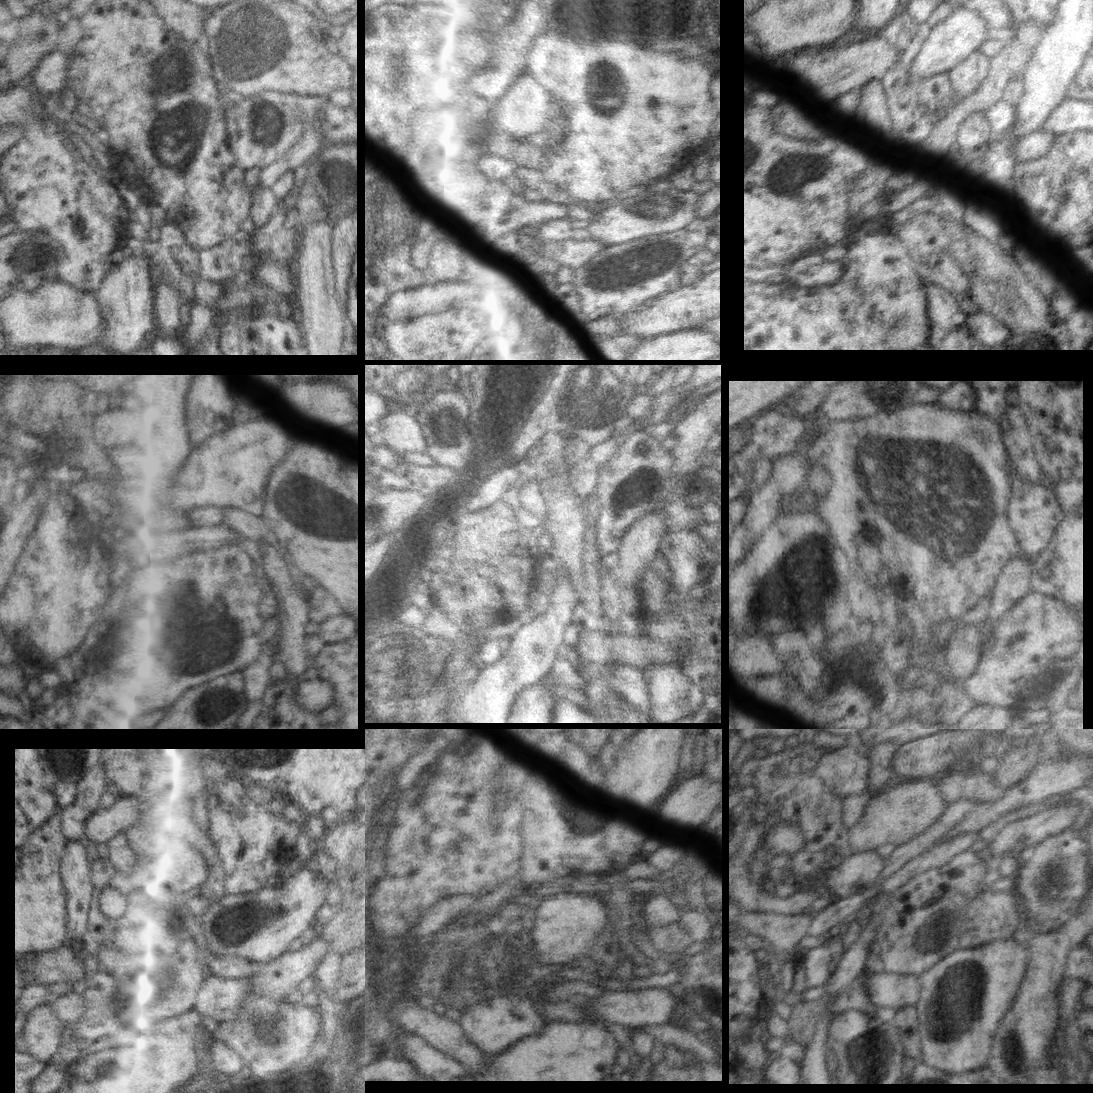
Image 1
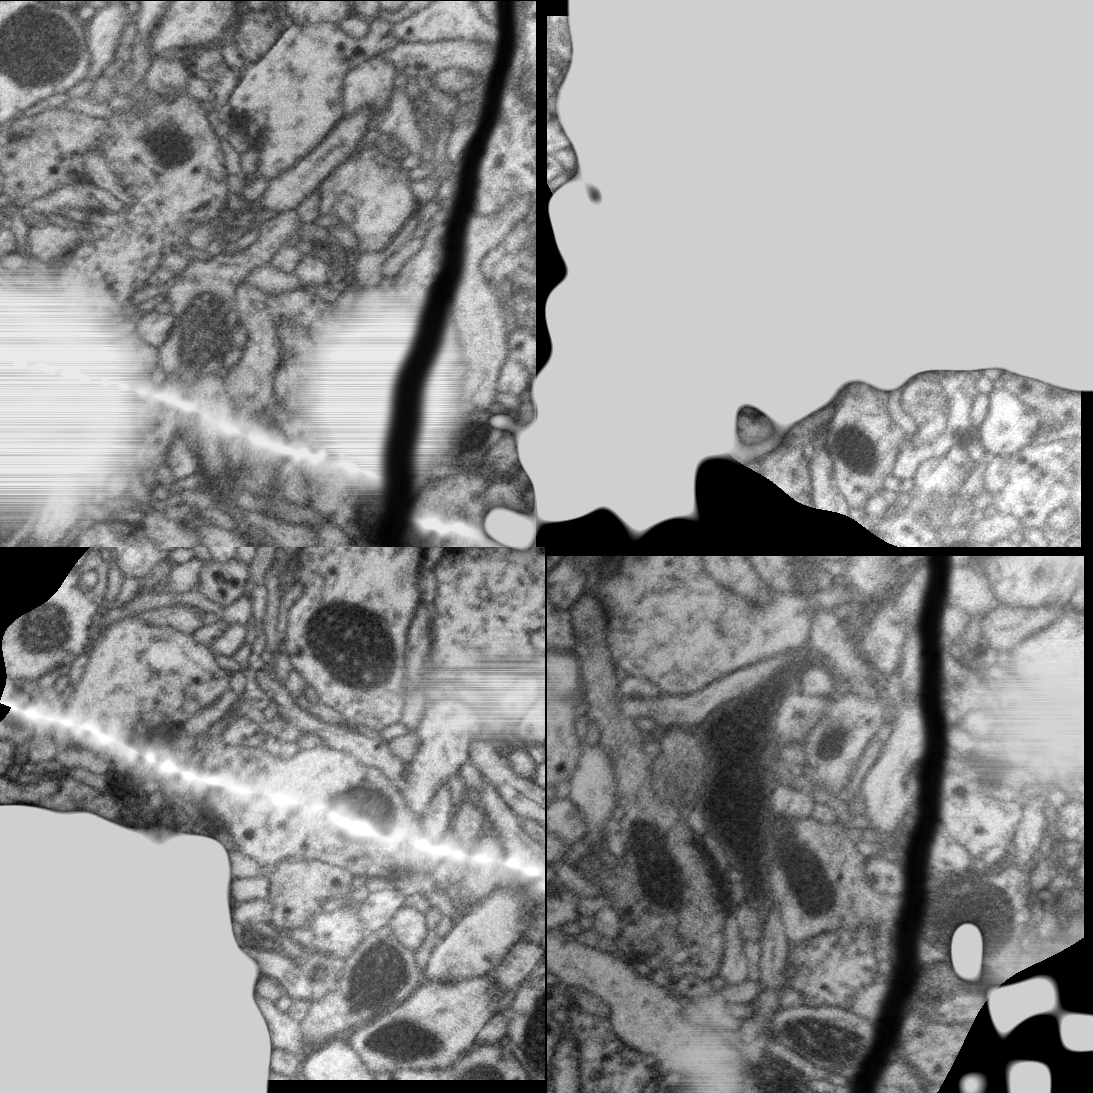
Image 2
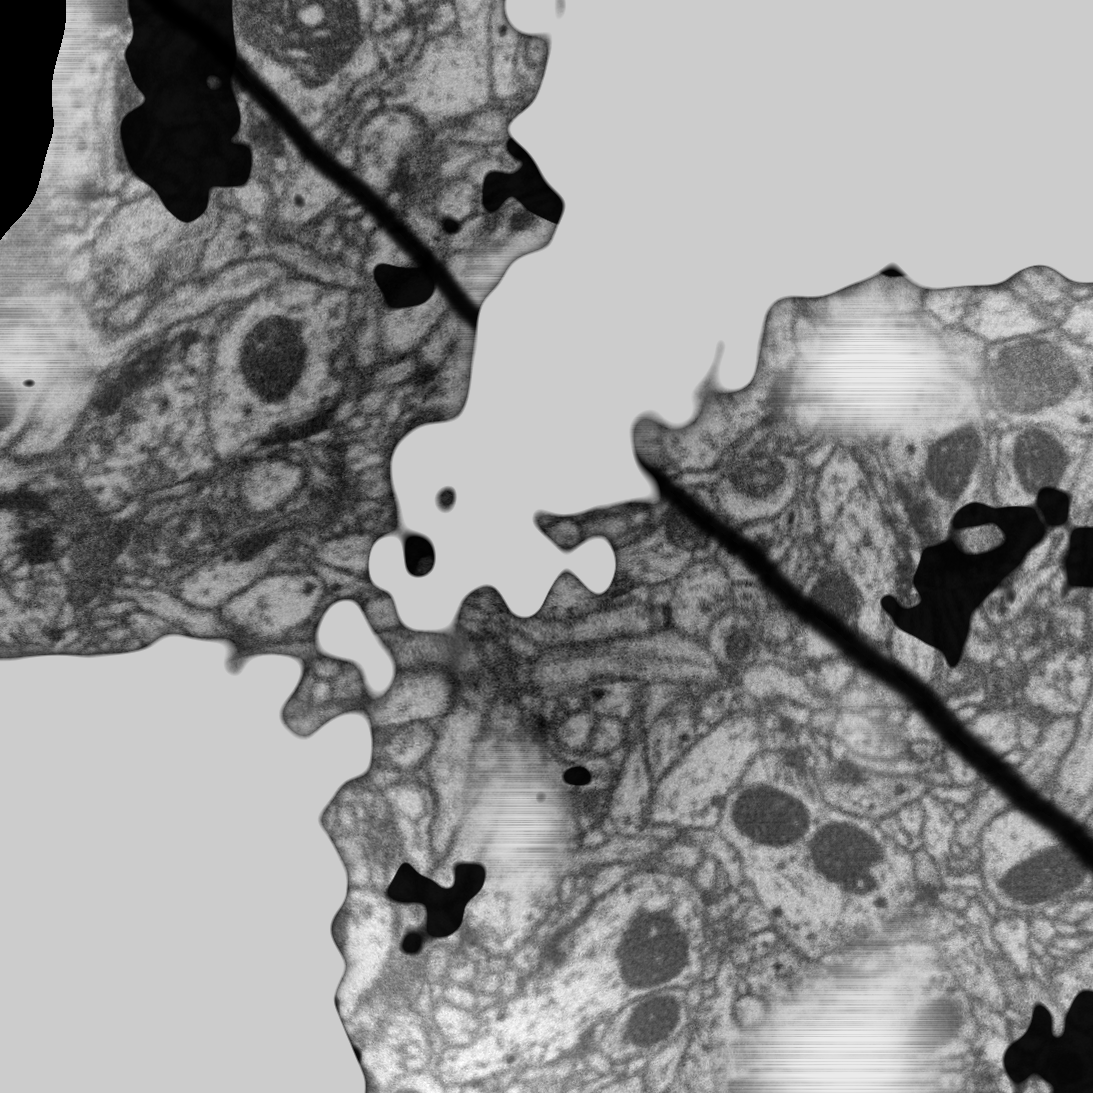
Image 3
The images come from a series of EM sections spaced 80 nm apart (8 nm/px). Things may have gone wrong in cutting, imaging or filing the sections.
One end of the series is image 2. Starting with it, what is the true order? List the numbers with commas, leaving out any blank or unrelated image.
2, 1, 3

